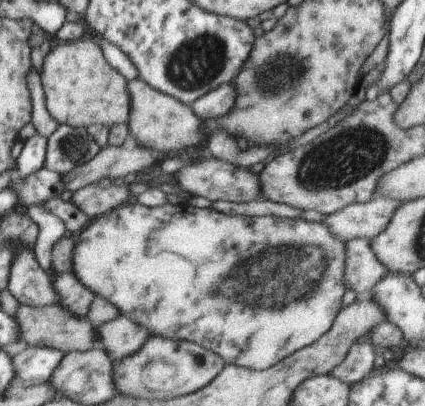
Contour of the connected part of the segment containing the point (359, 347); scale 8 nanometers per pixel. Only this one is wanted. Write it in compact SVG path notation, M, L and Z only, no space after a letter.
M368 339L356 342L344 358L344 361L330 372L330 375L350 385L367 378L375 368L376 350Z

